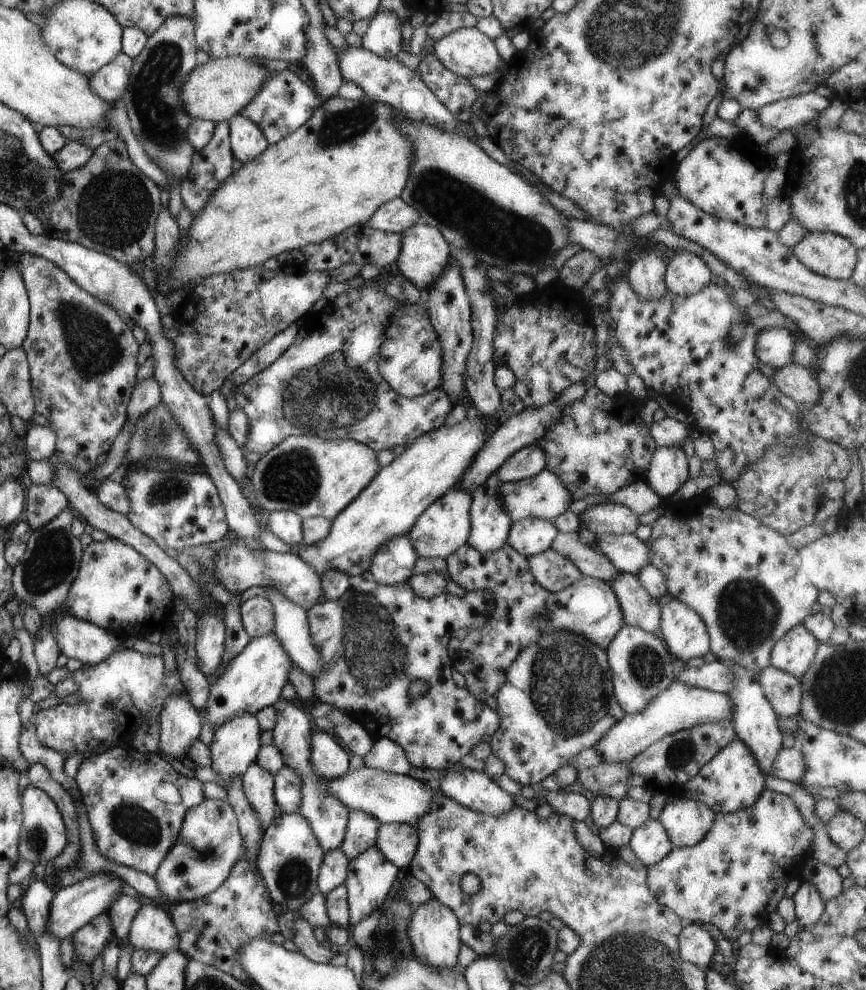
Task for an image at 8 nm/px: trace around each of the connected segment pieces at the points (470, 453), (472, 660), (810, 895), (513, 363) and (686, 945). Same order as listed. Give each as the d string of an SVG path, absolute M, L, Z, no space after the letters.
M462 419L452 426L439 426L427 434L415 438L405 450L385 467L380 467L359 494L331 520L329 532L323 540L303 546L289 546L289 553L298 556L311 566L319 576L333 568L354 580L359 578L371 562L375 550L379 550L389 538L407 534L419 514L446 490L459 484L465 470L471 466L475 454L485 444L486 419Z
M465 543L445 560L449 578L455 584L466 592L485 590L493 602L493 610L487 622L475 630L455 630L448 642L452 670L463 676L464 687L479 702L485 703L487 696L494 696L497 688L505 682L505 672L511 661L517 658L519 650L531 646L541 634L567 630L605 649L619 628L625 625L610 584L581 575L579 580L559 592L549 592L535 582L527 558L515 552L507 543L489 554L481 554Z
M800 881L792 899L799 929L813 926L819 920L824 908L824 902L815 890L815 886L811 886L809 882Z
M557 279L548 286L535 290L528 296L516 296L511 306L503 314L495 316L495 332L493 332L493 359L500 359L496 367L505 366L511 370L514 382L513 392L519 397L524 407L538 407L554 400L571 384L581 382L583 378L590 378L596 366L595 334L590 323L588 307L579 291L572 291L563 286Z
M690 923L679 931L678 953L685 962L700 968L708 968L711 966L711 956L715 952L715 943L707 930Z

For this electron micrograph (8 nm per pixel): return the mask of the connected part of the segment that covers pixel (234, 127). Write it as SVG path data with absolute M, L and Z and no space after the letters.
M239 113L229 119L229 136L231 154L241 163L253 160L268 147L261 130Z

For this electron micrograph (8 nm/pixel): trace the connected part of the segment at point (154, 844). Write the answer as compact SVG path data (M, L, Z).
M132 746L109 747L101 754L88 755L77 766L75 784L79 790L81 803L85 806L87 820L99 854L105 860L131 867L153 877L159 862L178 840L178 832L185 813L191 807L203 802L202 782L195 777L187 778L176 772L169 762L158 756L158 752L140 753Z

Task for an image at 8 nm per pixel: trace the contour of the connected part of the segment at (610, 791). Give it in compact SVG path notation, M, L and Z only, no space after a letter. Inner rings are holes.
M601 761L597 766L578 771L577 781L592 796L623 798L628 790L625 786L625 780L631 774L627 764L629 764L629 761L617 762L617 764Z

